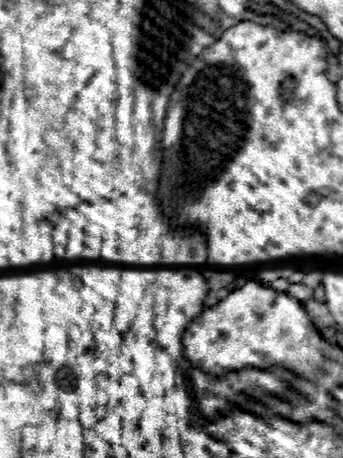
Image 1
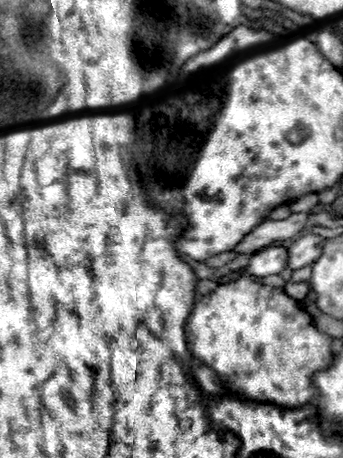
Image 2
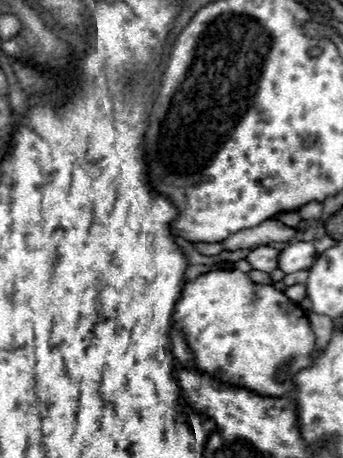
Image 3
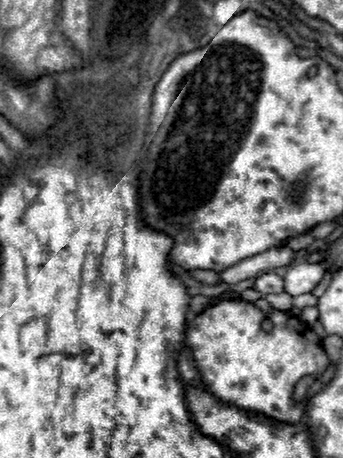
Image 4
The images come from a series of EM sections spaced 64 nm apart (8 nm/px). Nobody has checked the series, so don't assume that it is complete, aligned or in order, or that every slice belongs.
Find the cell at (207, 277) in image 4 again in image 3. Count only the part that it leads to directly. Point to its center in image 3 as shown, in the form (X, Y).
(214, 249)

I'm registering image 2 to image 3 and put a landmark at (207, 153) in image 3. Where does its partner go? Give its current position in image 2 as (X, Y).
(185, 171)

